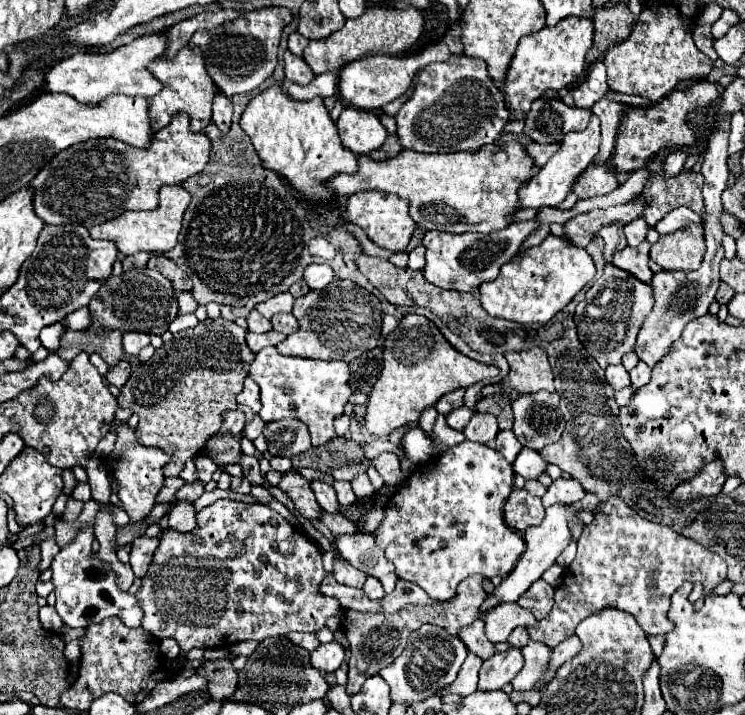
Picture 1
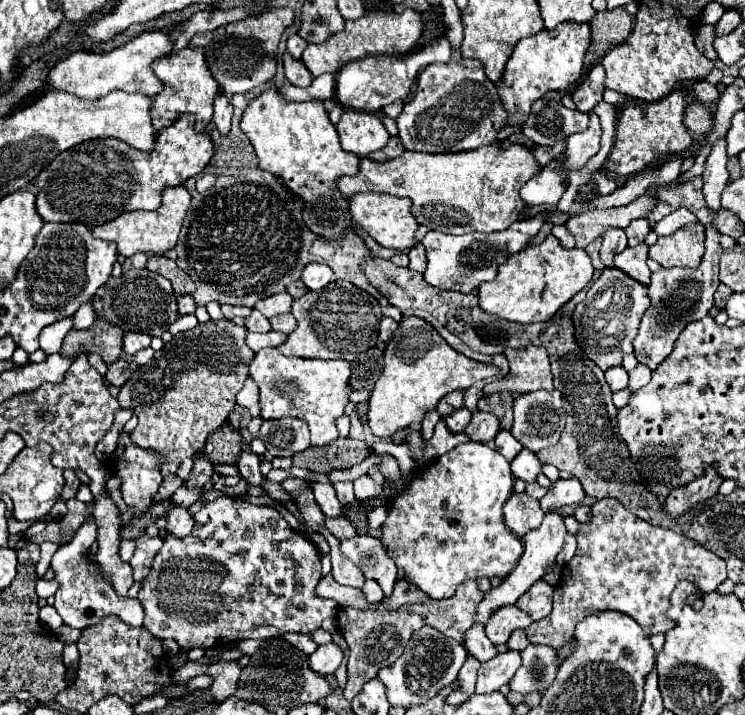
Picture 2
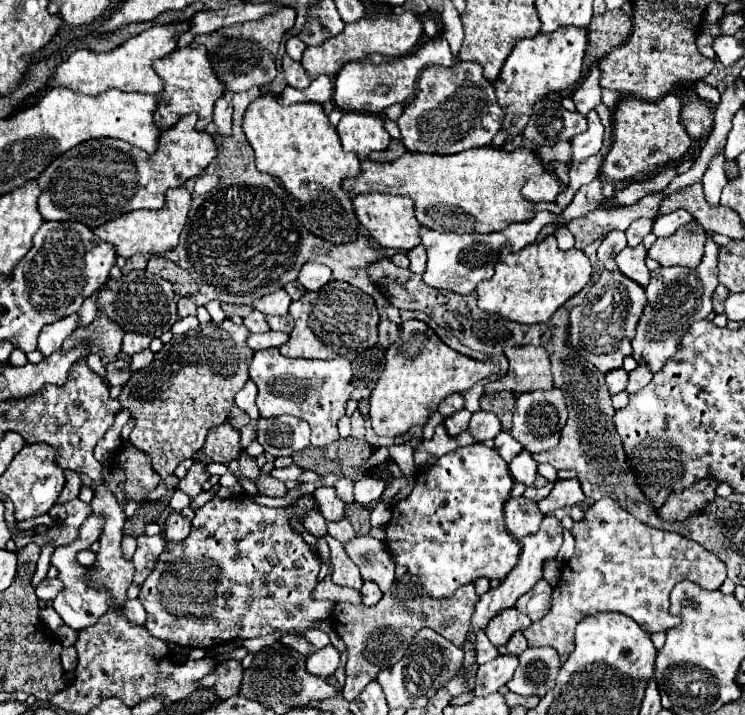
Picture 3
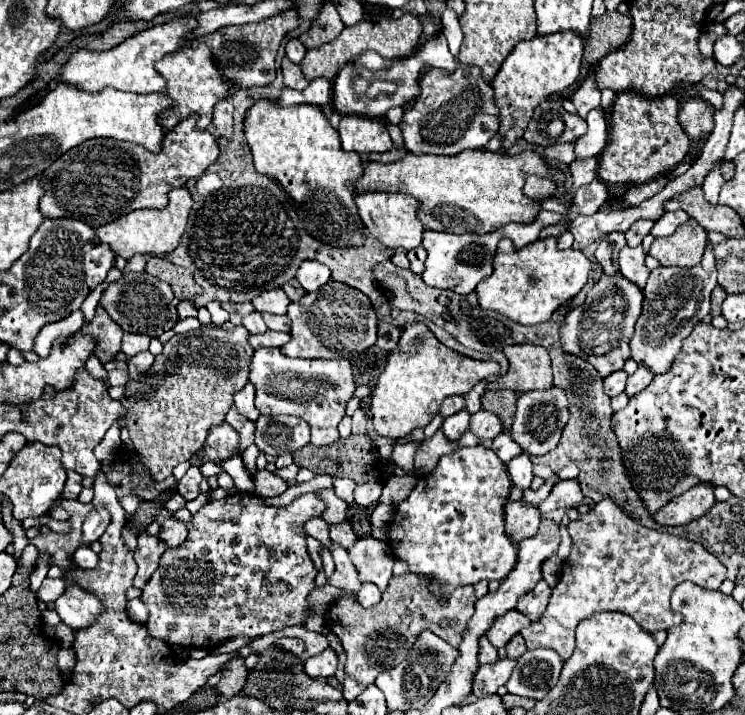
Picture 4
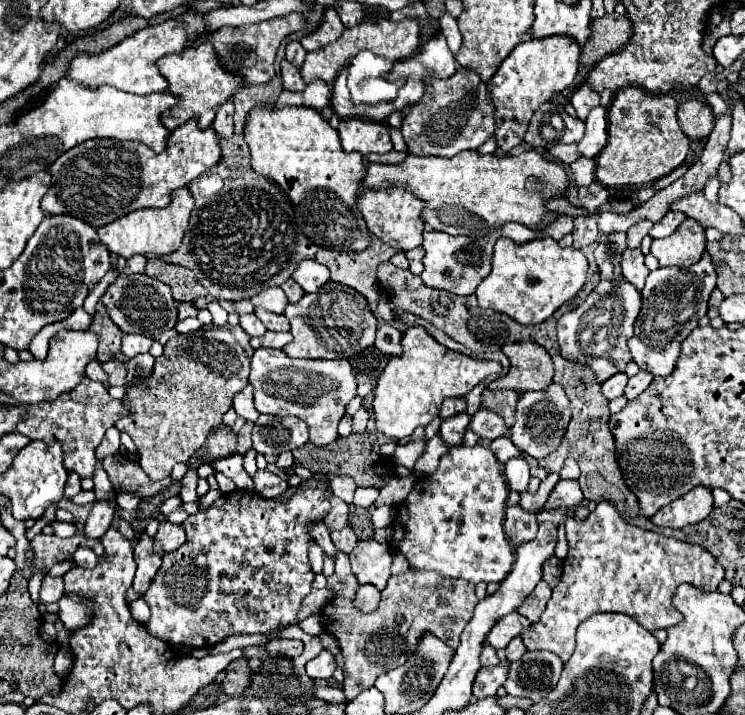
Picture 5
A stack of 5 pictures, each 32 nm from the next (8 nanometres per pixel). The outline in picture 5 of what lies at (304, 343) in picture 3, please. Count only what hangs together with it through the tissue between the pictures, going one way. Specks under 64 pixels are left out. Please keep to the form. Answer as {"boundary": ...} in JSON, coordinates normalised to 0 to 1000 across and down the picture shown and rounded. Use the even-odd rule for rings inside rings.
{"boundary":[[[438,394],[427,408],[408,411],[397,425],[387,425],[381,442],[389,448],[395,476],[379,487],[389,501],[470,501],[491,484],[502,481],[505,442],[494,431],[494,420],[454,394]]]}

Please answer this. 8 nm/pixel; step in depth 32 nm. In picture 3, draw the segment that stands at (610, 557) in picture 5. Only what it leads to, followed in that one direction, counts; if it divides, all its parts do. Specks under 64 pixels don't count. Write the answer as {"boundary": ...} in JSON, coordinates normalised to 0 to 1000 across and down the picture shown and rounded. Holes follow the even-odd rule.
{"boundary":[[[819,694],[792,708],[787,724],[773,730],[768,747],[773,752],[770,780],[754,797],[754,808],[741,831],[738,856],[703,881],[709,903],[746,906],[754,920],[770,909],[770,878],[787,862],[830,853],[851,864],[870,887],[894,884],[910,870],[897,859],[897,834],[913,811],[934,814],[945,825],[964,825],[974,811],[974,789],[961,775],[907,744],[883,741],[851,727]]]}

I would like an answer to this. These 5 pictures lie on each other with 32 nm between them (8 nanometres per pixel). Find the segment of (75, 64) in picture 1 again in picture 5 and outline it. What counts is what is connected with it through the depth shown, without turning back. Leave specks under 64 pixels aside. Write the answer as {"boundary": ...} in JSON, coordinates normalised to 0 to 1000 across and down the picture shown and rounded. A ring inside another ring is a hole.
{"boundary":[[[250,17],[239,25],[223,28],[212,36],[199,36],[172,53],[166,53],[156,67],[140,70],[134,76],[115,76],[107,73],[91,92],[91,101],[86,109],[99,112],[115,123],[134,123],[140,117],[148,117],[153,123],[161,123],[166,129],[180,129],[180,131],[204,131],[204,129],[220,129],[226,123],[223,109],[212,101],[209,87],[220,76],[242,73],[250,67],[252,59],[263,56],[274,45],[274,31],[268,17]]]}

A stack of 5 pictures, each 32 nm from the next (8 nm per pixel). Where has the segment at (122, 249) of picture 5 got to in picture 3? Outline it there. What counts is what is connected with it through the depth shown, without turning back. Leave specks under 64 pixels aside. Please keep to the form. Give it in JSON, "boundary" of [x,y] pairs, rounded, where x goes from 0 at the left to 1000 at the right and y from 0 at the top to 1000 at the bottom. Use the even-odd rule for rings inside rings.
{"boundary":[[[247,260],[228,263],[223,269],[220,291],[215,291],[215,294],[180,294],[180,297],[164,299],[161,305],[148,308],[140,316],[132,316],[126,322],[126,327],[134,336],[148,338],[156,347],[158,358],[166,358],[166,361],[174,361],[185,352],[191,352],[191,355],[220,355],[220,352],[236,347],[236,341],[239,341],[239,330],[247,319],[247,310],[250,310],[252,294],[255,294],[255,280],[258,280],[255,269]]]}

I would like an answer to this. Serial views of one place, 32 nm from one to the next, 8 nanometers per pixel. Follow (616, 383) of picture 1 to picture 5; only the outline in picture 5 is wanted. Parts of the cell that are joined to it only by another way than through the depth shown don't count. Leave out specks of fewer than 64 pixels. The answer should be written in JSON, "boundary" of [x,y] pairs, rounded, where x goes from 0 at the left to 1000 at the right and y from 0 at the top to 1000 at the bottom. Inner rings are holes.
{"boundary":[[[830,520],[827,526],[819,526],[819,529],[808,537],[811,554],[813,554],[816,559],[835,554],[835,551],[838,551],[838,543],[840,543],[840,531],[843,531],[843,526],[840,526],[838,520]]]}

